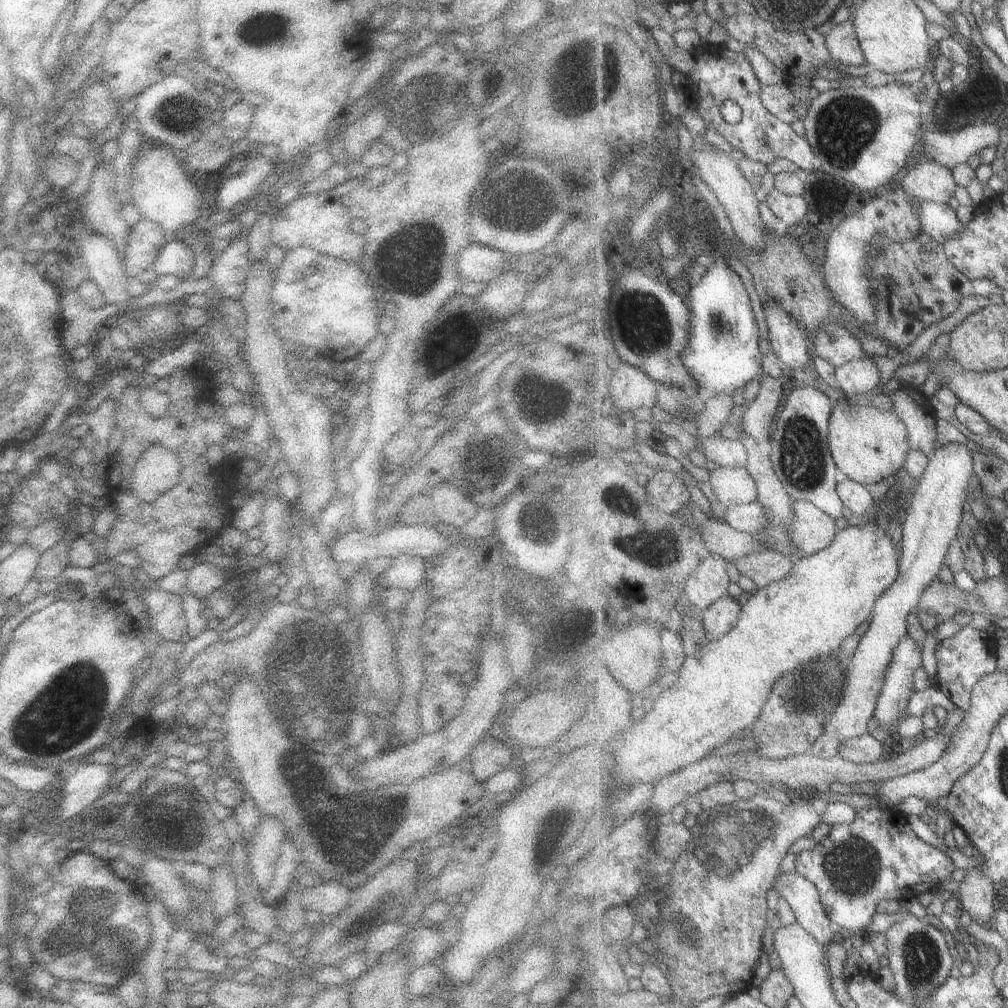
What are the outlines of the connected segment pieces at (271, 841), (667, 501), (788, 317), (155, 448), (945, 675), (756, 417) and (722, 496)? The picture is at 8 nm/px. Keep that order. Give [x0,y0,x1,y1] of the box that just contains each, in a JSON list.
[[251,814,285,890],[647,471,693,515],[764,301,815,369],[133,443,180,503],[936,627,998,711],[743,375,784,442],[710,466,759,508]]

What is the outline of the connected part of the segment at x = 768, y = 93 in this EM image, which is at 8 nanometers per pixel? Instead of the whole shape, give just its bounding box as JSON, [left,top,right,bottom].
[763,83,800,124]

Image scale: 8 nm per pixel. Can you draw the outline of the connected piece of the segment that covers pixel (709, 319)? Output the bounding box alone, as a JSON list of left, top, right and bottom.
[683,252,764,396]

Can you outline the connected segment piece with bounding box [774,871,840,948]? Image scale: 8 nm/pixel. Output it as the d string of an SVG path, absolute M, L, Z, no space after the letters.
M796 871L781 872L774 887L790 902L798 923L811 932L824 948L840 939L819 888L809 878Z

